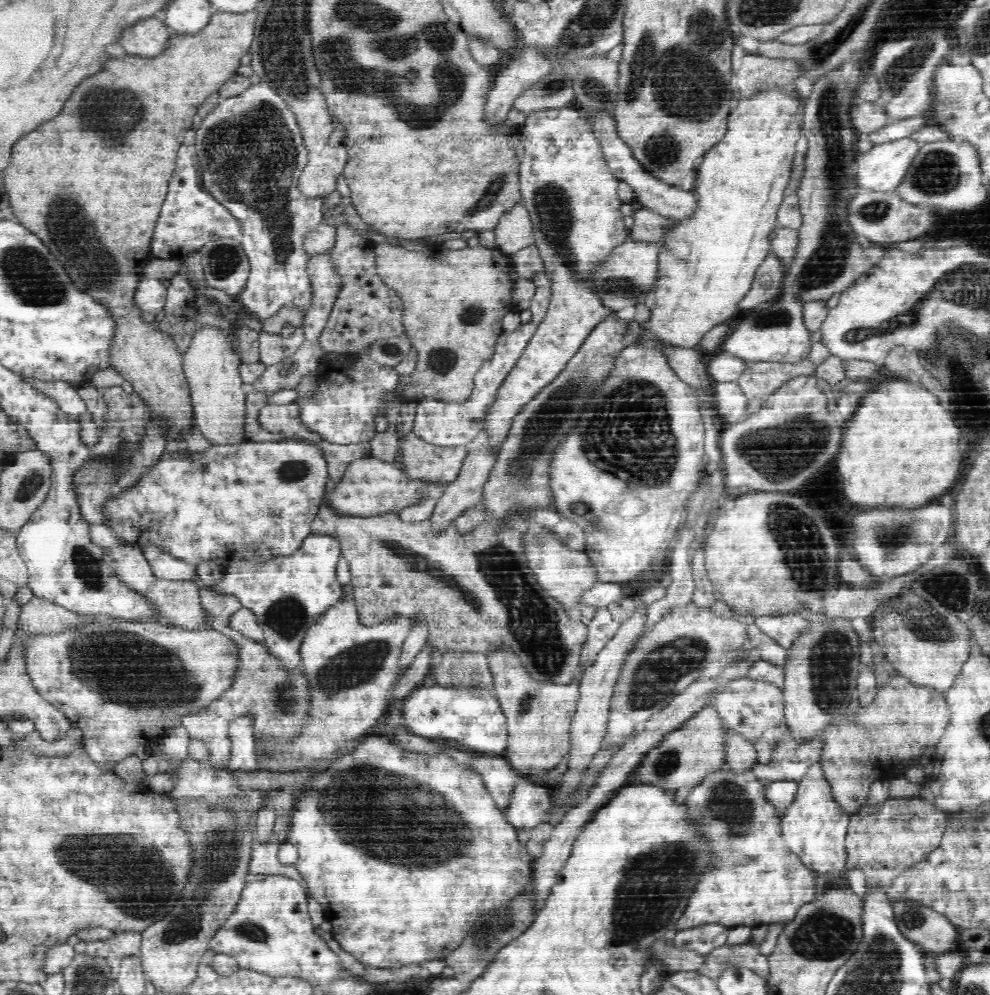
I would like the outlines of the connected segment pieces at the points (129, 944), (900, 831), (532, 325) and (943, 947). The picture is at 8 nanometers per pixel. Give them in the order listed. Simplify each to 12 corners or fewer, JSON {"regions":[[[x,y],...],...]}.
{"regions":[[[118,931],[108,939],[81,940],[77,954],[100,955],[116,966],[139,956],[141,932]],[[922,797],[850,814],[845,870],[893,881],[938,846],[946,814]],[[546,274],[532,277],[529,315],[503,331],[479,364],[468,403],[417,401],[412,432],[429,444],[481,439],[501,386],[552,300]],[[915,900],[891,905],[902,935],[927,953],[948,953],[958,932]]]}

